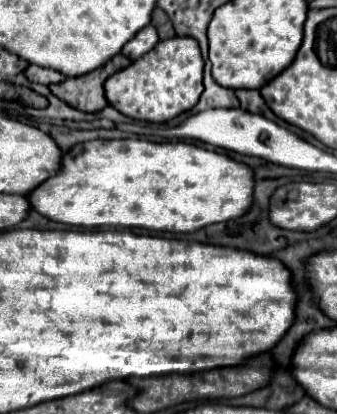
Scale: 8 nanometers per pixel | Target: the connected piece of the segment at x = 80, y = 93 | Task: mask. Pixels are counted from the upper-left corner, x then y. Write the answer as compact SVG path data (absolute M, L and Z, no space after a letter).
M119 53L109 63L105 63L101 69L75 77L75 79L65 79L63 83L51 85L49 89L55 97L69 103L71 107L75 107L79 111L95 113L95 111L101 111L103 107L107 107L107 99L105 99L105 91L103 91L103 83L107 81L107 77L111 77L119 69L125 69L129 63L131 61Z

